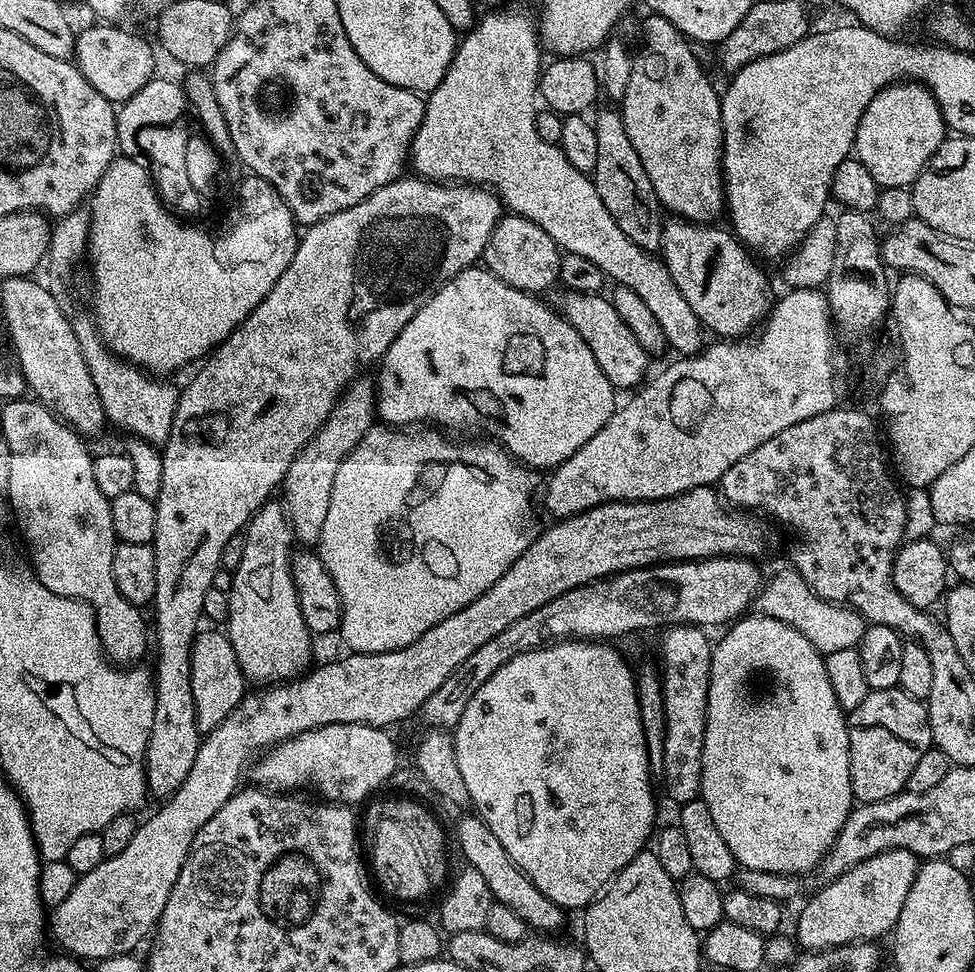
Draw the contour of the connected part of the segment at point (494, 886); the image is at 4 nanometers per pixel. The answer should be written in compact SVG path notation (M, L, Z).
M475 814L462 817L456 824L456 840L460 843L461 854L468 859L465 860L467 867L482 874L486 886L490 886L495 903L510 906L510 910L514 910L514 914L518 914L518 918L522 918L528 923L529 929L537 933L556 934L563 926L565 909L550 902L550 898L546 898L546 894L542 894L542 890L538 890L538 886L534 886L534 882L530 882L530 878L526 878L526 874L522 874L522 870L516 868L510 854L502 850L502 842L494 838L490 826L486 826L484 820Z

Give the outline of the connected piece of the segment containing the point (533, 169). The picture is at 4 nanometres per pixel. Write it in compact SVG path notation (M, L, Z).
M500 8L497 12L490 13L489 16L481 15L474 27L469 32L463 33L456 52L453 54L453 60L449 64L449 69L446 70L445 77L442 78L432 92L427 93L424 102L424 117L412 139L412 150L410 153L411 171L413 168L416 171L413 173L425 180L467 182L483 186L495 192L500 197L501 205L509 213L524 216L527 220L532 220L538 226L542 226L542 230L546 230L546 234L550 234L550 238L554 238L557 248L563 250L565 253L573 252L582 258L590 258L590 262L594 262L594 266L598 266L598 270L602 270L609 281L634 290L634 294L638 294L638 298L642 298L642 302L646 302L646 307L653 312L654 318L658 321L658 326L662 326L662 334L664 335L667 347L669 349L673 348L676 354L680 356L695 356L697 352L705 347L706 339L704 340L704 336L706 337L706 332L701 325L698 314L694 314L694 310L690 310L690 302L686 302L686 298L682 298L682 290L678 290L677 284L674 283L674 278L670 278L670 270L664 265L663 259L659 255L647 252L645 248L638 247L634 242L630 242L630 238L626 234L622 234L622 229L618 227L618 222L614 222L610 210L606 210L602 198L598 198L598 190L592 182L591 175L580 172L574 166L570 166L570 158L566 158L566 154L562 151L559 144L542 142L542 137L538 135L536 113L538 111L538 85L542 71L540 52L542 53L542 41L538 35L537 21L533 17L531 20L522 9Z

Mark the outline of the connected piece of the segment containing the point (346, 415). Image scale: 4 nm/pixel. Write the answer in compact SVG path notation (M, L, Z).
M364 379L353 380L344 389L334 410L328 415L328 421L313 434L307 446L296 455L294 462L290 462L290 470L286 470L282 485L282 507L288 514L292 534L297 541L319 541L322 522L326 522L326 506L330 506L334 474L338 474L338 466L342 466L344 457L374 427L374 417L377 415L376 386L371 379Z

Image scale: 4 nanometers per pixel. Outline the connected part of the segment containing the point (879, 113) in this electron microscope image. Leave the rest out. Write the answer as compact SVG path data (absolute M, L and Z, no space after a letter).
M897 82L882 89L866 106L858 126L854 156L874 174L874 182L881 189L907 189L945 138L946 125L931 90L915 82Z

